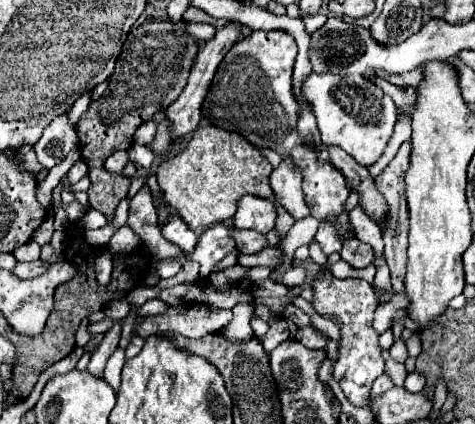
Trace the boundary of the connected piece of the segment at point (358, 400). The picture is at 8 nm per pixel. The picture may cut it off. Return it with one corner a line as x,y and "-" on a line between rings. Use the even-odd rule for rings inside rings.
315,275
313,279
313,291
317,295
317,305
313,297
313,307
321,315
335,315
343,327
341,327
341,347
339,357
335,363
333,377
341,385
345,397
355,407
367,407
369,405
369,391
371,383
383,373
385,359
381,357
381,347
377,343
379,333
371,327
373,313
379,305
373,287
363,279
335,279
333,275

